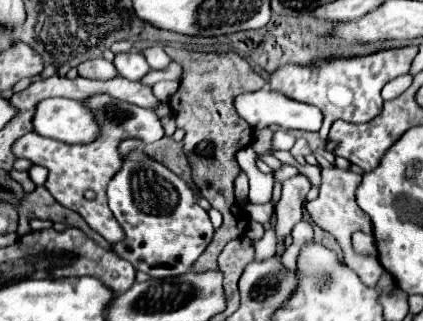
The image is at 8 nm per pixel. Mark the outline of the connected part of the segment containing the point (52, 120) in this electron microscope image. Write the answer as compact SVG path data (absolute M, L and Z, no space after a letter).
M47 98L35 106L33 130L45 138L77 144L95 140L99 126L81 102L69 98Z

